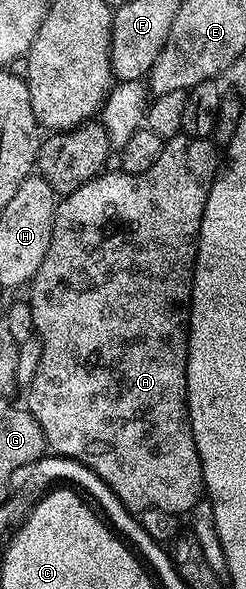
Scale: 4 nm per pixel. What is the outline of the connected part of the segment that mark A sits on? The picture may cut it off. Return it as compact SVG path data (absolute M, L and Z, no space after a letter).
M175 134L162 143L160 157L148 172L124 174L103 172L80 184L71 194L57 203L51 230L51 242L44 255L31 288L32 320L34 332L42 342L43 354L38 374L28 385L30 415L38 421L46 437L47 447L55 455L74 458L84 463L100 476L116 492L116 496L135 516L146 509L159 509L179 516L189 515L198 499L203 497L202 465L196 452L196 440L192 436L190 409L186 403L186 365L188 364L188 340L190 339L190 301L194 283L194 265L198 251L200 224L204 216L204 204L208 192L220 169L220 150L210 138L193 138L187 134Z

